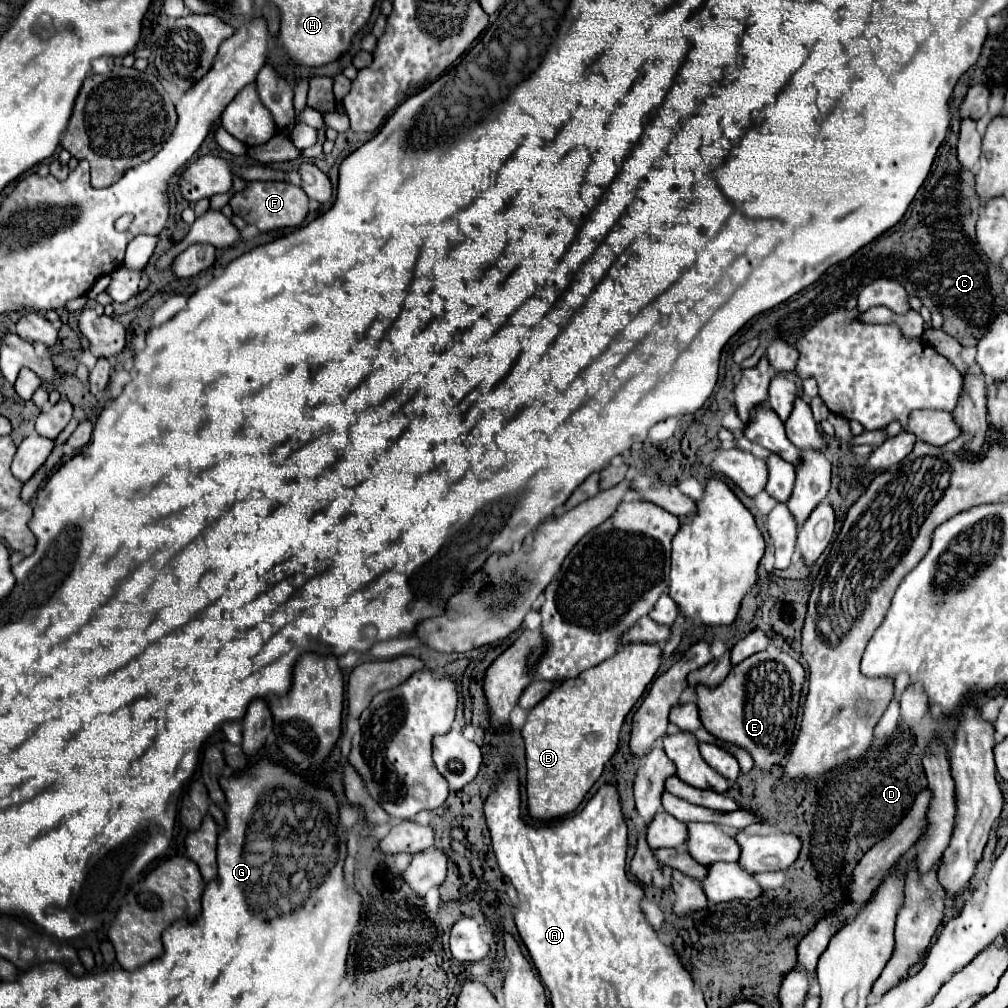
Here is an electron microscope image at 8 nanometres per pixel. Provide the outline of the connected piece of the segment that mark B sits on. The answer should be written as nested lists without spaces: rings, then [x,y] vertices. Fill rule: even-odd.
[[[626,643],[622,649],[618,649],[618,653],[614,653],[614,657],[608,657],[606,661],[598,663],[590,671],[580,673],[574,679],[566,679],[552,693],[550,693],[550,689],[554,683],[538,681],[538,679],[534,679],[524,689],[520,703],[518,703],[522,709],[532,709],[540,701],[528,713],[528,719],[522,727],[522,737],[526,743],[526,767],[528,767],[528,781],[526,781],[528,809],[530,809],[532,817],[536,817],[536,819],[554,819],[558,815],[562,817],[562,815],[574,811],[582,803],[584,795],[590,791],[590,787],[598,781],[600,773],[604,771],[606,761],[610,761],[610,757],[614,755],[614,751],[618,747],[620,727],[622,727],[626,715],[630,713],[630,709],[636,705],[636,701],[646,691],[648,683],[652,683],[660,663],[662,663],[662,647],[660,645]],[[588,735],[596,735],[596,739],[588,741]]]

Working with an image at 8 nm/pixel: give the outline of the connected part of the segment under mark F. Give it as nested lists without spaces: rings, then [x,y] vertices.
[[[250,181],[246,189],[230,199],[230,207],[248,225],[256,225],[260,231],[274,231],[284,227],[298,227],[308,213],[308,197],[300,185],[286,181]]]

